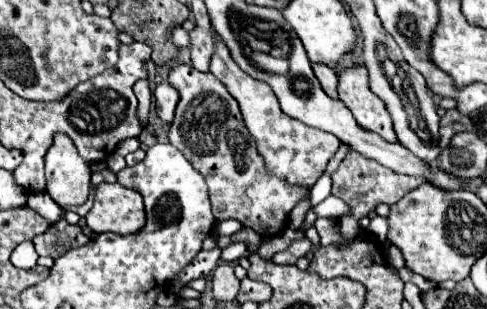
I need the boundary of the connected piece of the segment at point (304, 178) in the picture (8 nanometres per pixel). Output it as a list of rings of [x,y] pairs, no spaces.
[[[217,42],[217,50],[215,56],[211,58],[211,74],[215,74],[229,90],[229,94],[239,102],[243,120],[247,130],[251,132],[251,136],[257,142],[257,150],[261,154],[261,158],[265,160],[265,170],[269,176],[281,178],[293,186],[303,186],[303,188],[311,188],[317,178],[325,172],[327,162],[331,160],[331,156],[337,152],[337,148],[341,146],[341,142],[323,130],[311,128],[291,116],[287,116],[277,102],[275,92],[271,90],[271,86],[267,86],[261,80],[255,80],[251,76],[247,76],[247,72],[243,72],[229,56],[227,46],[221,42]]]

